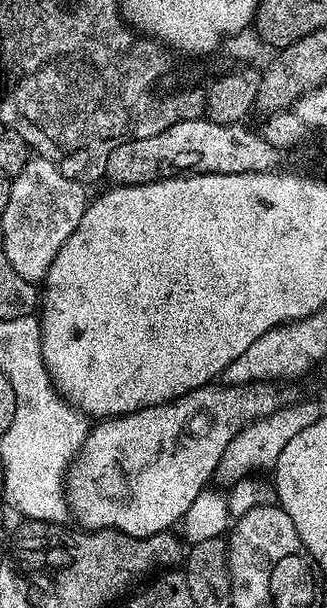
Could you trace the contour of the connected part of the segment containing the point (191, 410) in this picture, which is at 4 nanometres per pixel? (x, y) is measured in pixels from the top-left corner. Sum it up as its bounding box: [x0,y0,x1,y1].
[68,381,284,537]

